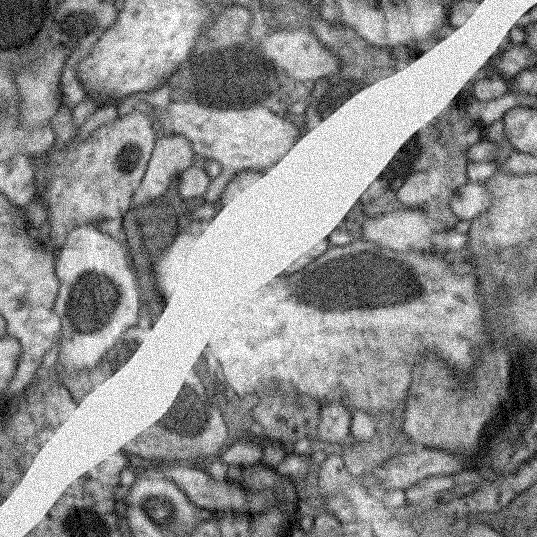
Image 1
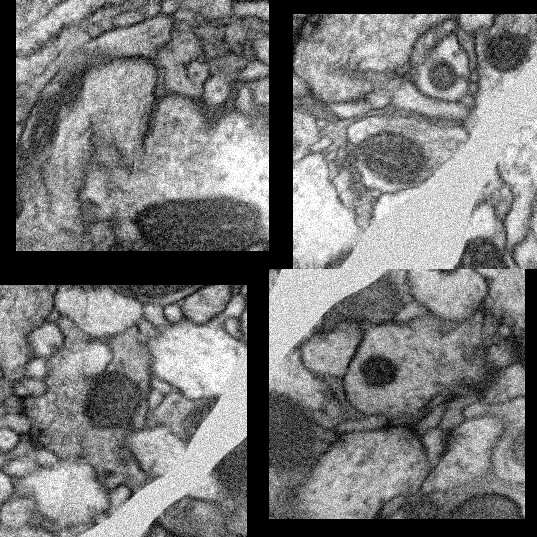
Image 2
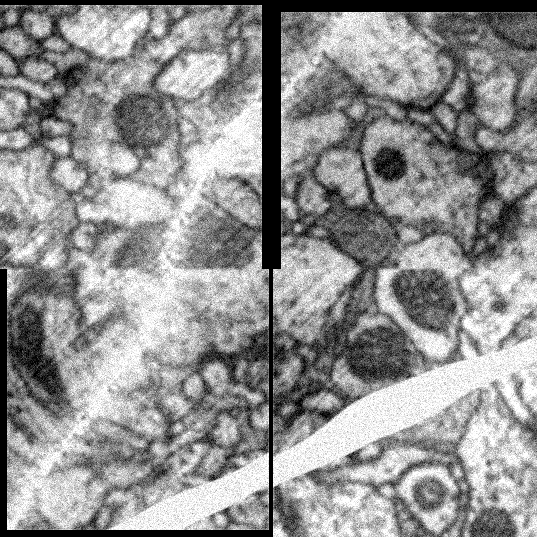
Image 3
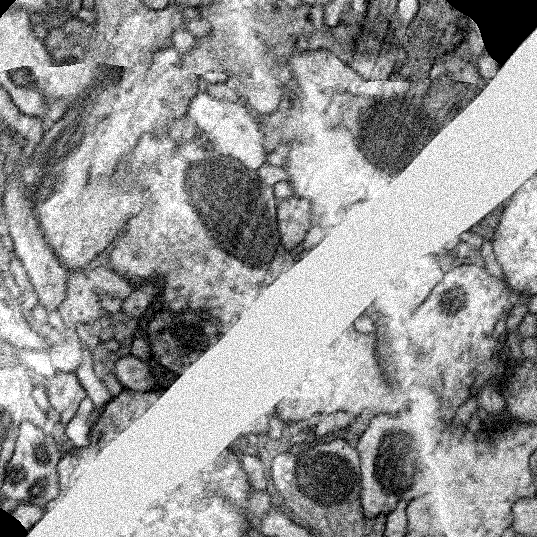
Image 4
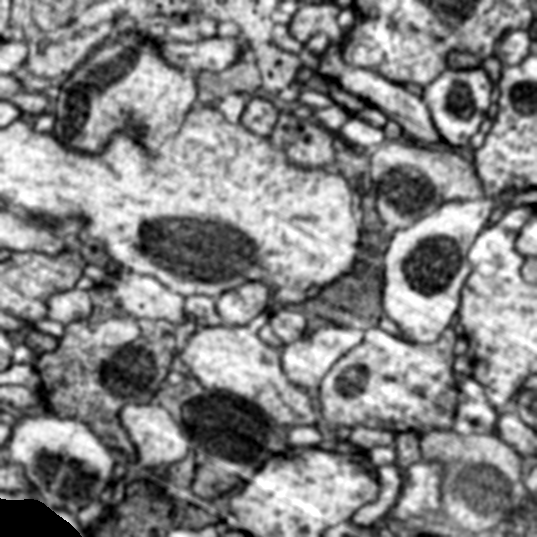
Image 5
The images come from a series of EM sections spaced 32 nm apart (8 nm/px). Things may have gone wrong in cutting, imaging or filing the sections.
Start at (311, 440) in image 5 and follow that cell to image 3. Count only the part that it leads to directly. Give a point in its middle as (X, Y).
(356, 112)

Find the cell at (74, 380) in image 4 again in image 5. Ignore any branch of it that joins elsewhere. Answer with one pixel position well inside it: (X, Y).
(305, 22)

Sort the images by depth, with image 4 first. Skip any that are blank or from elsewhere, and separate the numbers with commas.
4, 2, 3, 1, 5

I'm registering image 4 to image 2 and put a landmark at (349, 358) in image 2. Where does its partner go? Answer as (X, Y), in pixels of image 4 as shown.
(430, 289)

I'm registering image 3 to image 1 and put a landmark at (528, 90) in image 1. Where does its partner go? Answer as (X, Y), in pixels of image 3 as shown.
(1, 72)

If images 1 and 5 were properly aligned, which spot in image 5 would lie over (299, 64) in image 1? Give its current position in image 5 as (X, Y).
(161, 424)

